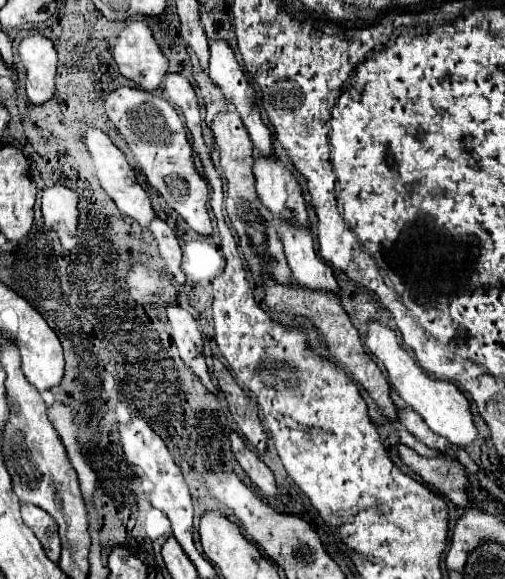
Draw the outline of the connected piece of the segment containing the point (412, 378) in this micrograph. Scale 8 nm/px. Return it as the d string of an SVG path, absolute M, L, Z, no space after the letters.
M377 321L369 323L365 345L387 367L389 381L397 389L397 393L401 395L401 399L413 411L417 411L423 417L423 421L431 427L433 433L439 433L449 443L459 445L459 447L469 445L477 437L477 429L473 425L473 417L471 417L471 411L469 411L467 397L453 383L441 381L441 379L435 379L435 377L427 375L417 365L417 361L413 361L413 357L397 343L397 335L395 335L393 329L389 329L389 327L385 327L385 325L377 323Z

